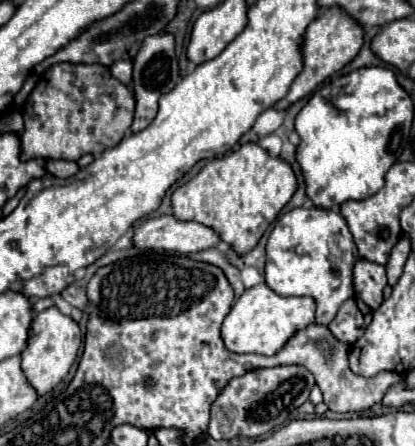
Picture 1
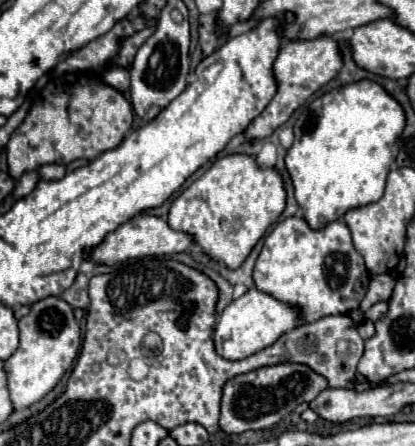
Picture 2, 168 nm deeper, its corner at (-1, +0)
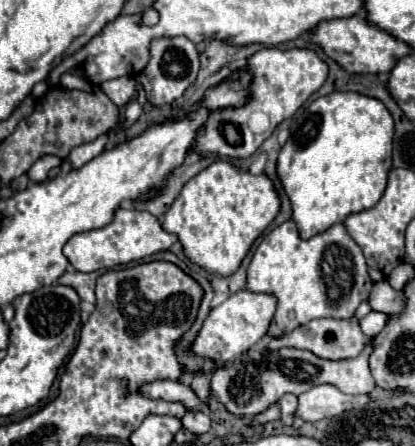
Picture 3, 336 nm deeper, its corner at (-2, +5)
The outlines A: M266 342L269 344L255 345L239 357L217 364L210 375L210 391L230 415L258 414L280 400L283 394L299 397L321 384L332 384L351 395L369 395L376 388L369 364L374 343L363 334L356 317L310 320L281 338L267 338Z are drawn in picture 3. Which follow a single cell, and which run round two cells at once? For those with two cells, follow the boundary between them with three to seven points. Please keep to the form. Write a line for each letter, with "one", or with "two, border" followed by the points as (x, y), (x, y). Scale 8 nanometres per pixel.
A: two, border (368, 339), (354, 357), (343, 359), (327, 359), (296, 347), (264, 347)

